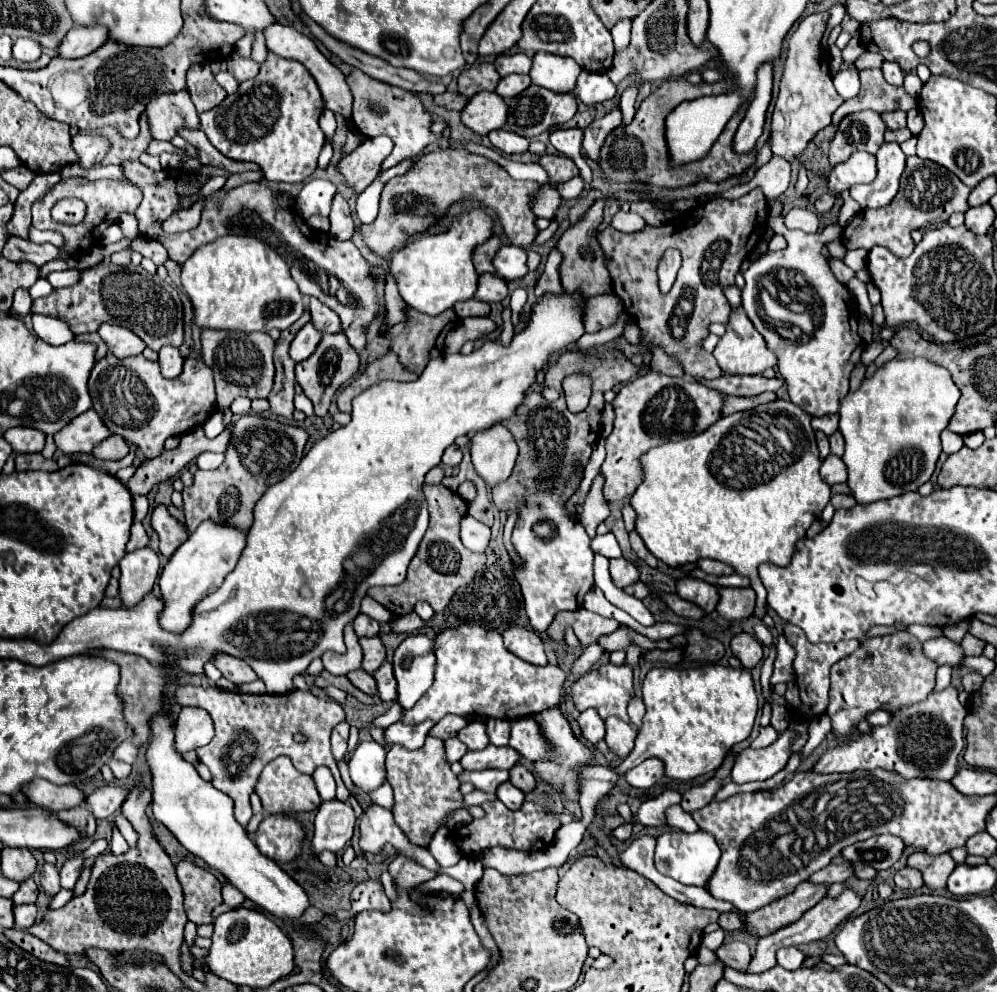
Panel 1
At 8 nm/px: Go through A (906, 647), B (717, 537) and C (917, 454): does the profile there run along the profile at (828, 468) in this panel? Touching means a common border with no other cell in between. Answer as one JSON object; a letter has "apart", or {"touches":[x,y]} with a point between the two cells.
{"A":"apart","B":{"touches":[821,476]},"C":{"touches":[845,467]}}

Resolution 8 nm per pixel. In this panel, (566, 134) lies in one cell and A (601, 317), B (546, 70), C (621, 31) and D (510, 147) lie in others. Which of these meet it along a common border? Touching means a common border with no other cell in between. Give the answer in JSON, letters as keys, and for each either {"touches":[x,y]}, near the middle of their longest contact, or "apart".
{"A":"apart","B":"apart","C":"apart","D":"apart"}

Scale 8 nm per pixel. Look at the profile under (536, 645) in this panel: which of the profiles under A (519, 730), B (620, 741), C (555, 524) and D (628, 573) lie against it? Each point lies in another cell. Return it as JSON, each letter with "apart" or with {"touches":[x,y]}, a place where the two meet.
{"A":"apart","B":"apart","C":{"touches":[535,631]},"D":"apart"}

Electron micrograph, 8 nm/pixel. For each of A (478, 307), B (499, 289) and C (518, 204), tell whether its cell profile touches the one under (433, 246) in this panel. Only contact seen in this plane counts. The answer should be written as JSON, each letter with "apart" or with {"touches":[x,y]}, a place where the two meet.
{"A":{"touches":[462,300]},"B":{"touches":[477,285]},"C":{"touches":[486,210]}}

